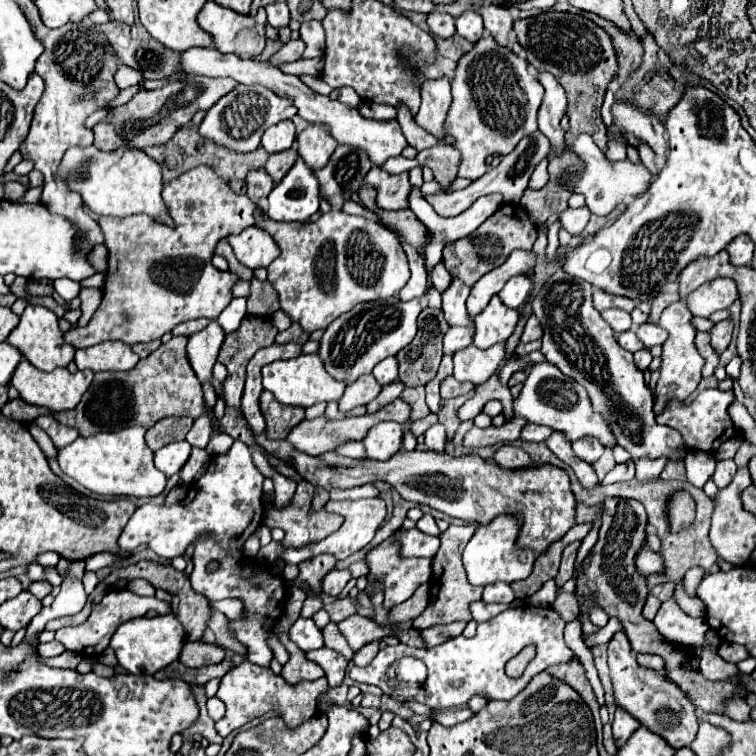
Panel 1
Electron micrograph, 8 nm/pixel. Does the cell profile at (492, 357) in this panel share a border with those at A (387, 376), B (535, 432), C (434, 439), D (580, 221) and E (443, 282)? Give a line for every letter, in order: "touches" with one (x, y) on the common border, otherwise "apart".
A: apart
B: apart
C: apart
D: apart
E: apart

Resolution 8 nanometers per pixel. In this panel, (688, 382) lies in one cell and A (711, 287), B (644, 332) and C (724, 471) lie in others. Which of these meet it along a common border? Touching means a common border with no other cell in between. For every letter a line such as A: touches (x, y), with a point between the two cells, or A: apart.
A: touches (689, 308)
B: touches (665, 330)
C: apart

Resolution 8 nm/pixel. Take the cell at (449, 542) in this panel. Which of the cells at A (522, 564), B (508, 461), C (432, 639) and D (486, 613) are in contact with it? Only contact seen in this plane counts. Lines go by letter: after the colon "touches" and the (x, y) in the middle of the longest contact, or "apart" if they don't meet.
A: touches (463, 563)
B: apart
C: touches (443, 624)
D: touches (469, 609)

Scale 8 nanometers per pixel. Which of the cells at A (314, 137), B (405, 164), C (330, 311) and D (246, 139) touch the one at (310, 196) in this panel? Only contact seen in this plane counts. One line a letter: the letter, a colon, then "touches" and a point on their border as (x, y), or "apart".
A: touches (306, 164)
B: apart
C: touches (281, 220)
D: apart

